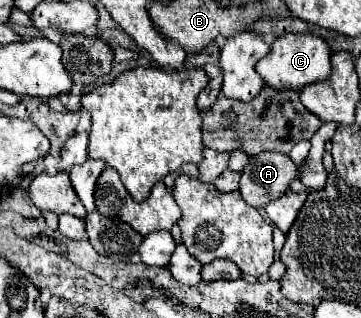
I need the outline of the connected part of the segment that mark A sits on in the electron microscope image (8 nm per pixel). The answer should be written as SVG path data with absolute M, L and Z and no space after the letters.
M261 152L241 170L239 192L243 200L255 210L263 210L289 190L293 178L301 178L305 164L295 164L289 154Z

